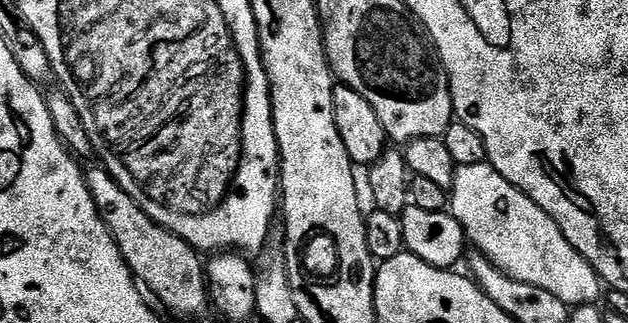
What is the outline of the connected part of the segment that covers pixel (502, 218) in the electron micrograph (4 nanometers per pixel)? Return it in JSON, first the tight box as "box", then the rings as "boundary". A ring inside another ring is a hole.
{"box":[451,165,603,307],"boundary":[[[458,165],[451,190],[451,212],[463,227],[472,248],[491,259],[491,263],[511,275],[511,279],[519,279],[519,283],[531,283],[531,287],[543,287],[543,291],[551,291],[555,299],[570,307],[592,305],[598,300],[596,297],[600,295],[601,289],[603,293],[601,278],[591,263],[587,263],[587,259],[583,259],[583,255],[579,255],[579,251],[567,243],[555,219],[551,219],[551,215],[547,215],[547,211],[536,205],[522,189],[507,183],[507,179],[503,179],[503,175],[499,175],[499,171],[495,171],[492,165]]]}

